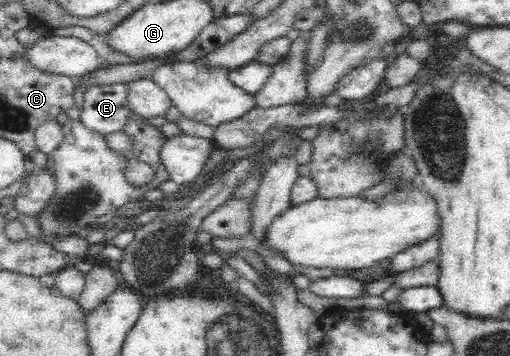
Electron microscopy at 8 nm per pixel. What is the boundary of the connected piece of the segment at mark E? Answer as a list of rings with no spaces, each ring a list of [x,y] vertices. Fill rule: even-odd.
[[[126,83],[89,86],[84,91],[84,104],[82,124],[103,135],[119,131],[130,119]]]

